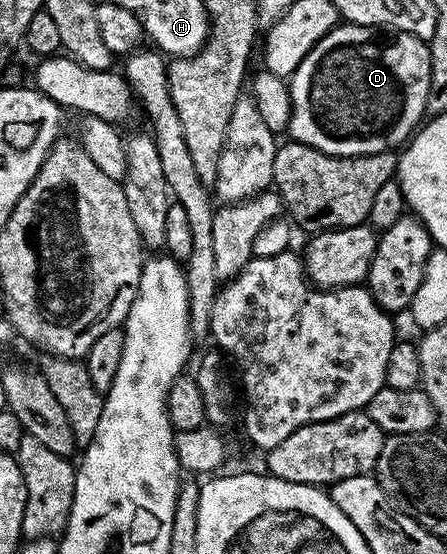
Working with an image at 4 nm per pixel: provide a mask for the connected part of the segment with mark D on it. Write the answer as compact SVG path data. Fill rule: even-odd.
M338 24L311 48L311 52L307 52L307 56L303 56L299 68L295 68L288 79L291 92L288 137L340 158L393 150L422 125L427 114L430 80L429 48L422 39L402 30L386 32L376 26Z

